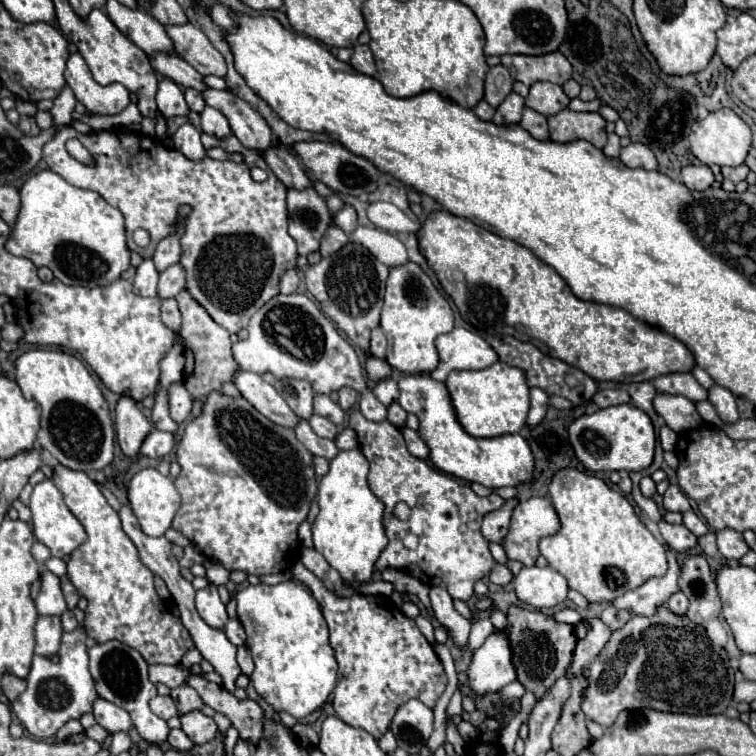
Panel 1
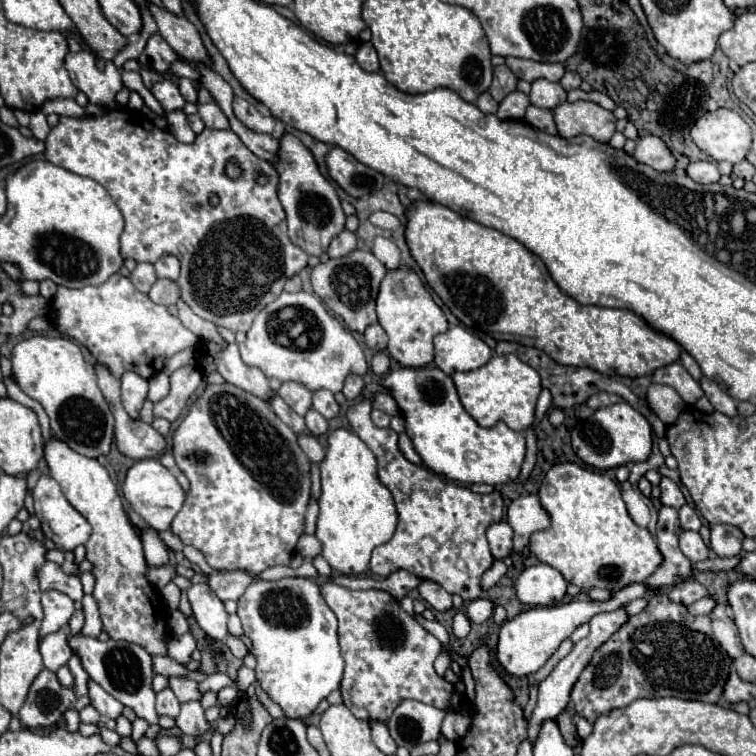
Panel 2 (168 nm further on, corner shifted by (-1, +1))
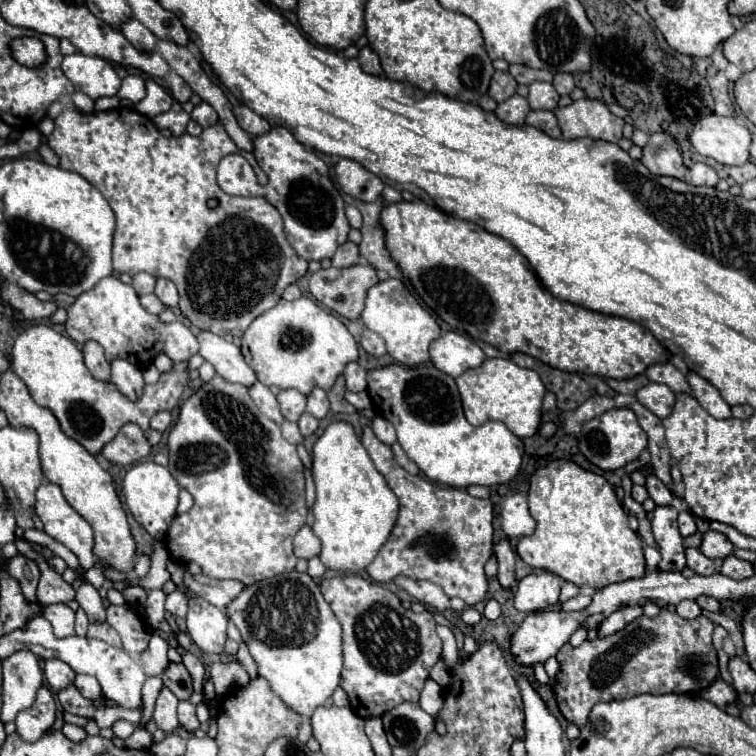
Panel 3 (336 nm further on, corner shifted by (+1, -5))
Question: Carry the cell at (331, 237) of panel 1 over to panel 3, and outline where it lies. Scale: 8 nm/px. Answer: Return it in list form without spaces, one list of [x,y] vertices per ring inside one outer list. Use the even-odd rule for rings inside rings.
[[[345,241],[345,243],[335,251],[335,255],[331,257],[333,267],[351,267],[351,265],[357,263],[357,259],[359,259],[359,249],[357,249],[357,245],[351,243],[351,241]]]

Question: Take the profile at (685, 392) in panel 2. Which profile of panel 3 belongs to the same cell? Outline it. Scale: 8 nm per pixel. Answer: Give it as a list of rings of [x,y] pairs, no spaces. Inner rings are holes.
[[[657,363],[653,367],[647,367],[645,375],[653,383],[667,385],[673,393],[691,393],[687,379],[671,363]]]

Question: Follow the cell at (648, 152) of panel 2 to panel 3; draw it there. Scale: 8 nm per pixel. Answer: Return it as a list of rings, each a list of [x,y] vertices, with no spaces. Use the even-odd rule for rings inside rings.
[[[653,133],[643,147],[641,163],[653,173],[653,175],[669,175],[683,179],[687,173],[687,167],[683,165],[681,153],[677,149],[677,143],[667,133]]]

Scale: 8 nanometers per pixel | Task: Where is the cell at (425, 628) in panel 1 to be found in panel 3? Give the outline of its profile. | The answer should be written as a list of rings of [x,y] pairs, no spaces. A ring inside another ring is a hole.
[[[401,703],[381,719],[389,743],[411,749],[413,753],[425,745],[427,735],[433,731],[433,717],[425,713],[419,703]]]

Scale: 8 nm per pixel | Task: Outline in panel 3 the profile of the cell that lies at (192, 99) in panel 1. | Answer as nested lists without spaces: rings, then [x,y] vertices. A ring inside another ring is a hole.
[[[173,71],[167,75],[167,87],[171,89],[171,95],[175,97],[175,101],[179,101],[179,103],[189,101],[191,95],[193,95],[191,87],[177,73],[173,73]]]

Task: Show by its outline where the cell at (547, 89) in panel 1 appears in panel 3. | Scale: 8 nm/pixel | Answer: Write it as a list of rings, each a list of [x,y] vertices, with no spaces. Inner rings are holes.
[[[535,81],[529,85],[529,95],[527,95],[529,107],[531,109],[547,109],[553,111],[559,103],[559,93],[551,83],[545,81]]]

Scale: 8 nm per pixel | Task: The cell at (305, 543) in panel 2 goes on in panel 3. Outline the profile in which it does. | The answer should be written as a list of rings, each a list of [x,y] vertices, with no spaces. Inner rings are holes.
[[[307,525],[301,527],[299,533],[295,535],[293,547],[295,547],[295,555],[301,559],[311,559],[321,553],[321,541],[313,535],[311,527],[307,527]]]

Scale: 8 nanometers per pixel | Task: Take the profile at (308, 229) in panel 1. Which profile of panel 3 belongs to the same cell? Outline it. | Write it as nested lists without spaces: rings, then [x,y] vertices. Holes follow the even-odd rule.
[[[275,127],[269,133],[255,137],[253,147],[259,167],[263,167],[269,177],[261,195],[281,213],[291,247],[307,261],[333,257],[335,249],[347,241],[351,227],[347,225],[345,203],[329,179],[327,165],[293,139],[285,127]]]

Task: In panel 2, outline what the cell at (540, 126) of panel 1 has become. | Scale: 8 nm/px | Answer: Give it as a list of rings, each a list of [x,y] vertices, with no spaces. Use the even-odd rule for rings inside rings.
[[[529,107],[527,113],[525,113],[525,121],[549,135],[557,135],[557,127],[555,127],[555,121],[553,121],[553,111],[549,109],[541,109],[541,107]]]

